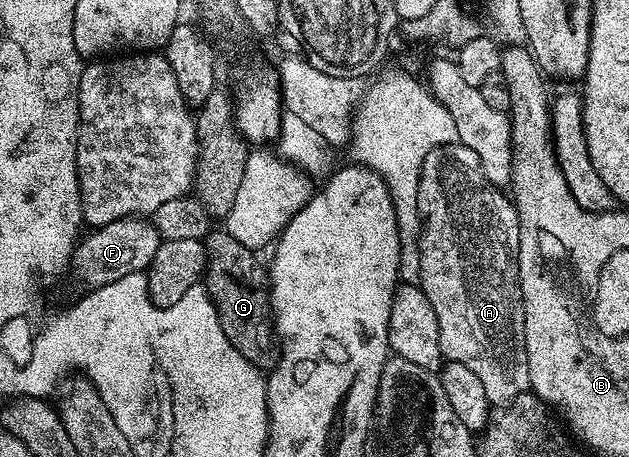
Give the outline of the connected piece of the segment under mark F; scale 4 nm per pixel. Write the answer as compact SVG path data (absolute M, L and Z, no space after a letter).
M139 216L136 218L121 218L114 220L112 224L104 224L97 228L91 229L85 237L75 245L72 255L73 265L87 266L90 269L91 287L103 286L104 284L112 284L112 280L120 280L120 276L128 276L129 274L141 274L149 271L152 264L152 256L156 256L156 248L160 248L163 239L159 238L158 230L154 226L153 221L149 217Z

